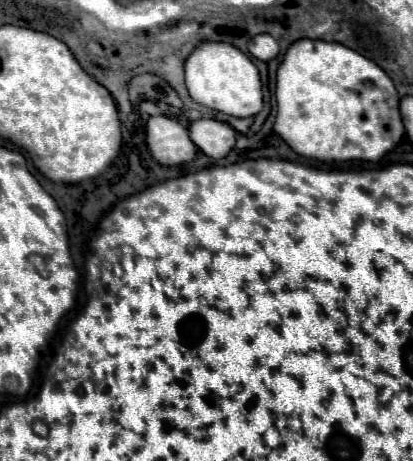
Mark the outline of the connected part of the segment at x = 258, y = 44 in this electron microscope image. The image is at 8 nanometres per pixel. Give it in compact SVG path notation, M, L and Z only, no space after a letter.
M261 33L261 35L255 35L249 43L249 53L261 61L271 61L273 57L277 57L279 53L279 45L277 41L267 35L267 33Z

